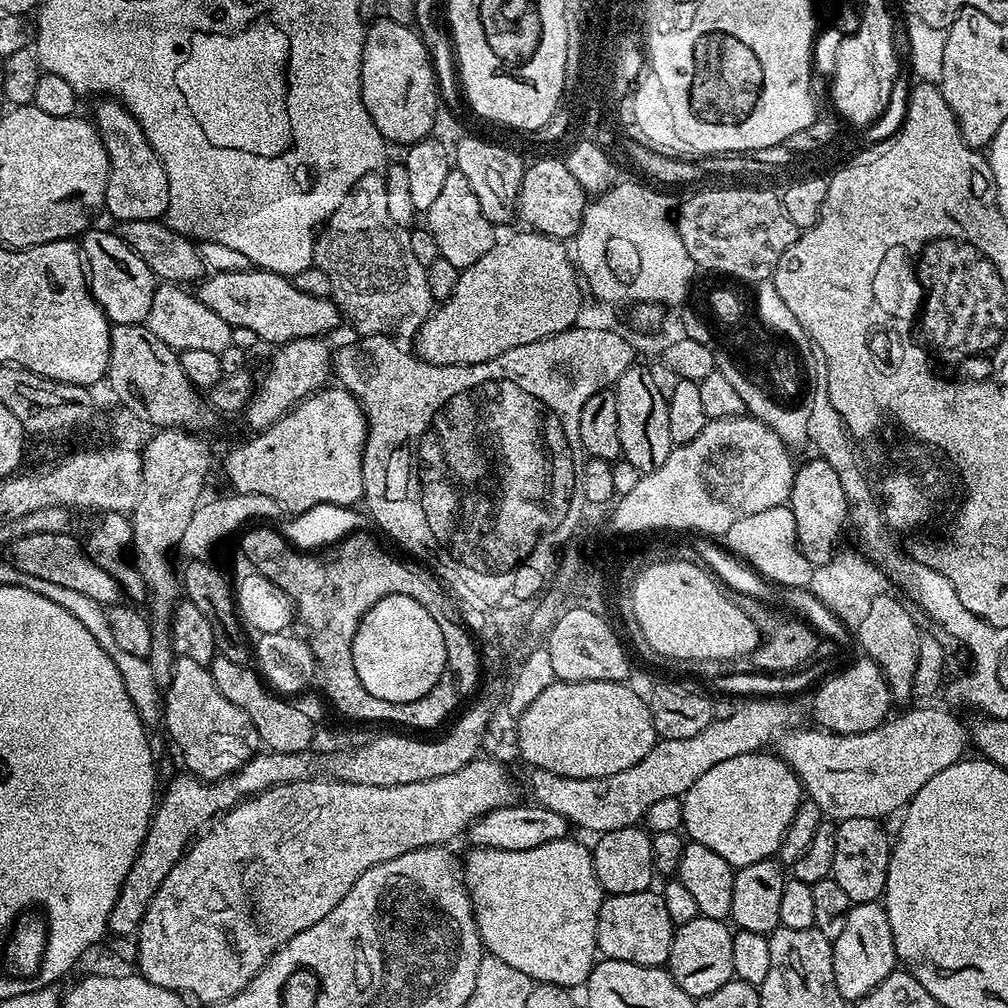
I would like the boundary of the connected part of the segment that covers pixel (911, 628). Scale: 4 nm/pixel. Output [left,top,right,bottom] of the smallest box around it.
[854,594,922,701]

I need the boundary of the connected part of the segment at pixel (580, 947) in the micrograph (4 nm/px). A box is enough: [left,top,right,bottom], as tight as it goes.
[462,838,606,990]

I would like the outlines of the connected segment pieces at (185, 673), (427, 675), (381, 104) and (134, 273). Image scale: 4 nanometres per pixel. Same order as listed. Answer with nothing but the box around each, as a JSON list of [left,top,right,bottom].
[[164,657,262,782],[354,592,448,702],[360,18,438,146],[82,227,157,324]]

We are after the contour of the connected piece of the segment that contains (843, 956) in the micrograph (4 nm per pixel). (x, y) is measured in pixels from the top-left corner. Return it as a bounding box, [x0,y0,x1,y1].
[832,903,898,1002]

